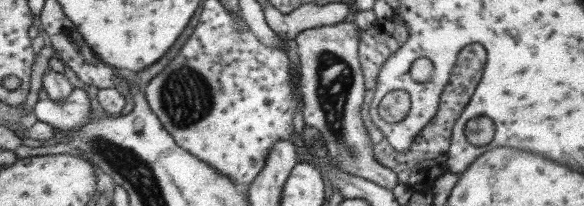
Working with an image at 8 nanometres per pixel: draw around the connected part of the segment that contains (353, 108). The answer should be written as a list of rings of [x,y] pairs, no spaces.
[[[352,19],[332,25],[309,28],[292,40],[297,46],[299,86],[302,94],[302,120],[312,126],[325,141],[326,154],[336,160],[343,173],[374,182],[392,190],[396,174],[375,160],[369,136],[360,117],[364,99],[364,81],[357,59],[360,31]]]

